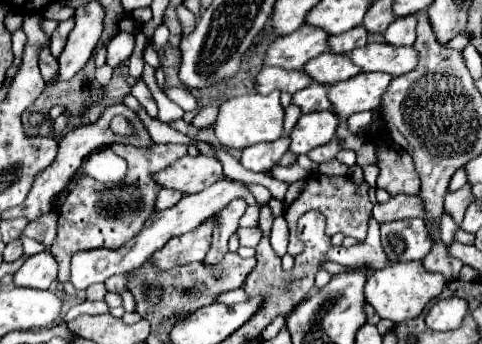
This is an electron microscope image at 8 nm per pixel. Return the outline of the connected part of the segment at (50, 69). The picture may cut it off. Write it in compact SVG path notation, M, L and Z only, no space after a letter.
M42 47L42 49L40 49L38 65L40 65L40 73L42 73L44 81L50 81L50 79L56 75L56 71L58 71L58 67L56 67L58 63L56 63L56 59L50 55L50 49L48 49L48 47Z

